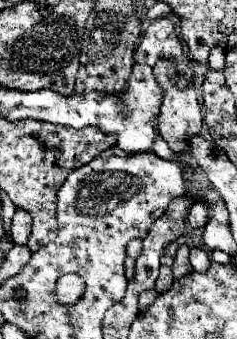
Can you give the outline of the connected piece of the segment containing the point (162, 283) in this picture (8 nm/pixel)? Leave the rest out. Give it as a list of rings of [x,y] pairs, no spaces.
[[[160,266],[160,274],[158,274],[158,280],[156,280],[156,292],[162,294],[162,292],[170,290],[172,282],[174,282],[172,268],[170,268],[170,266]]]

